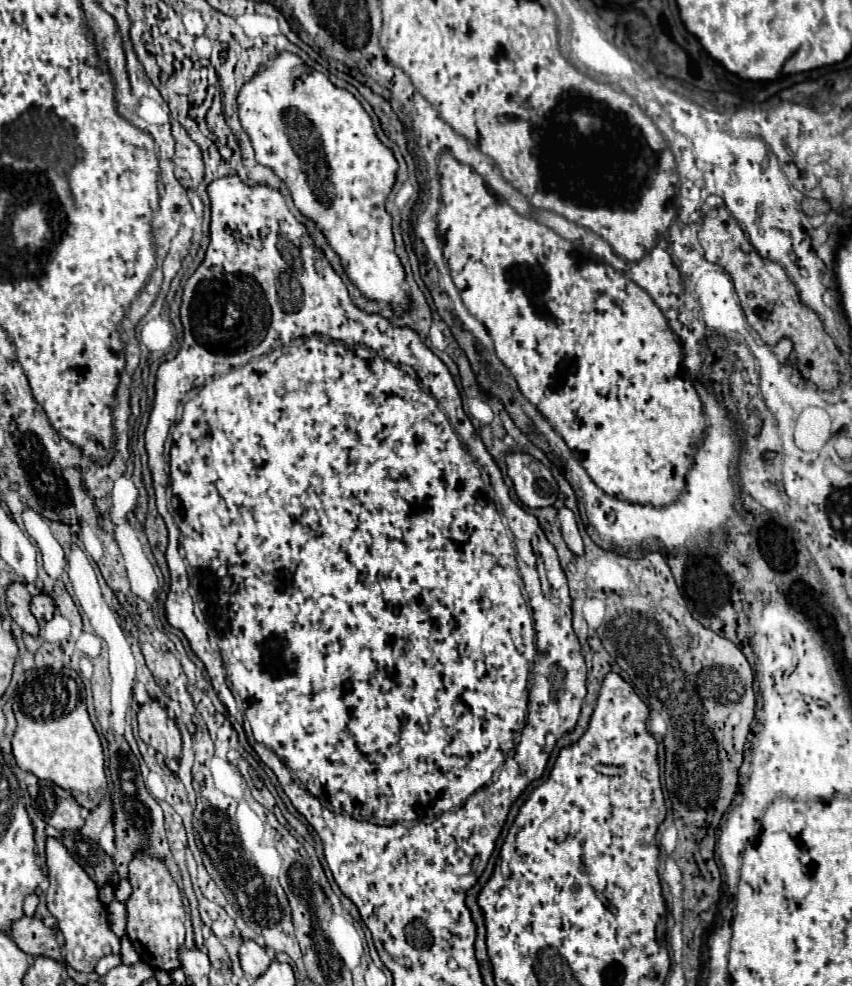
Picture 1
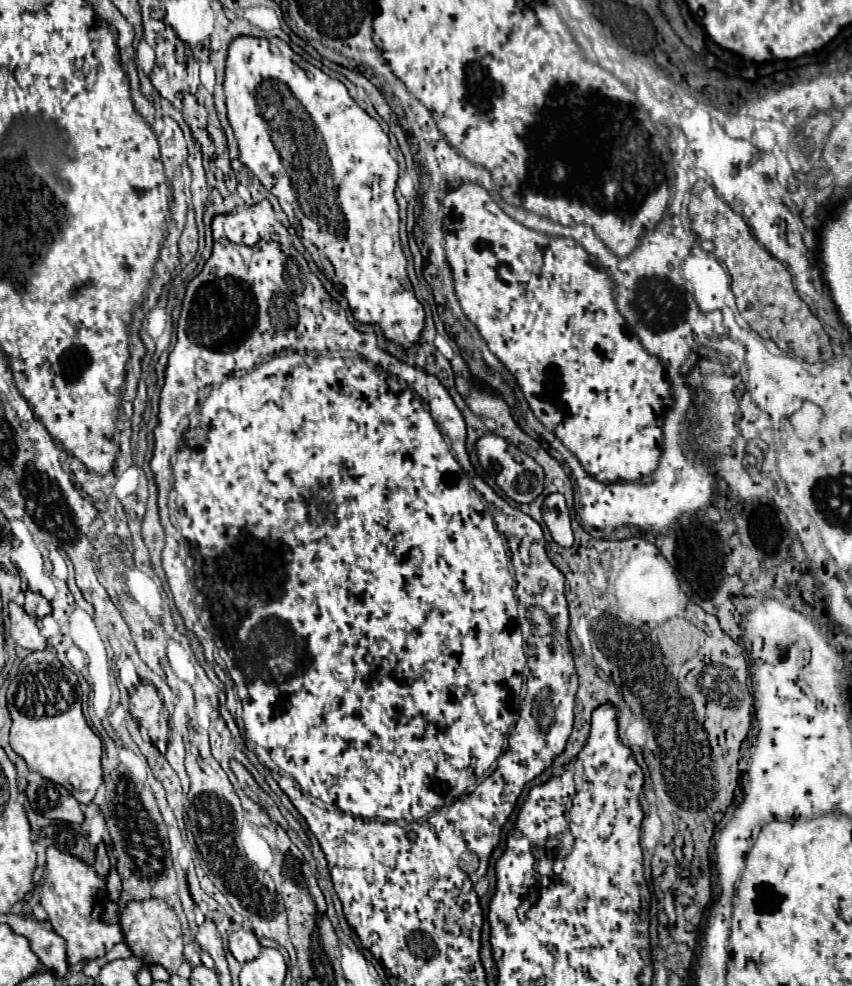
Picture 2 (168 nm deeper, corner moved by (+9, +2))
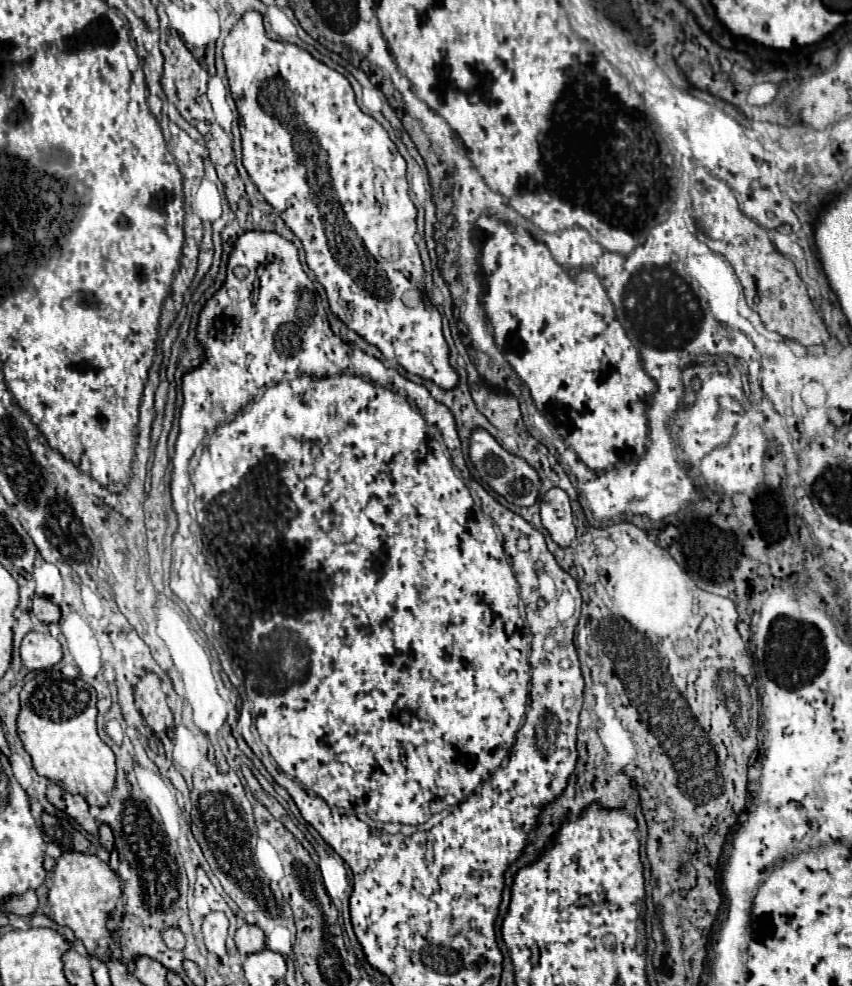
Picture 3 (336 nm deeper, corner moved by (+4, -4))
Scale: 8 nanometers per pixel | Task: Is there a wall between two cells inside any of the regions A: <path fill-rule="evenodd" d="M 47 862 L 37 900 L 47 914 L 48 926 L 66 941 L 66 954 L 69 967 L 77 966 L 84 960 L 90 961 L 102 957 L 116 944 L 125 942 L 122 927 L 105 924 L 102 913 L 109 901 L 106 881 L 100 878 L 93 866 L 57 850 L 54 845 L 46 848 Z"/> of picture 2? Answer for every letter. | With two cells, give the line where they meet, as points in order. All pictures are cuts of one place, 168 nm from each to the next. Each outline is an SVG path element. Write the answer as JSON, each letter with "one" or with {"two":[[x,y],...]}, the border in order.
{"A":"one"}

